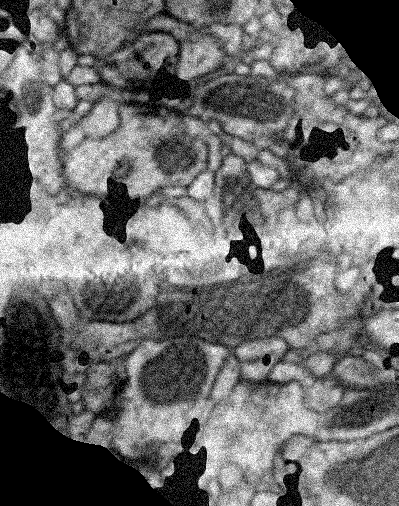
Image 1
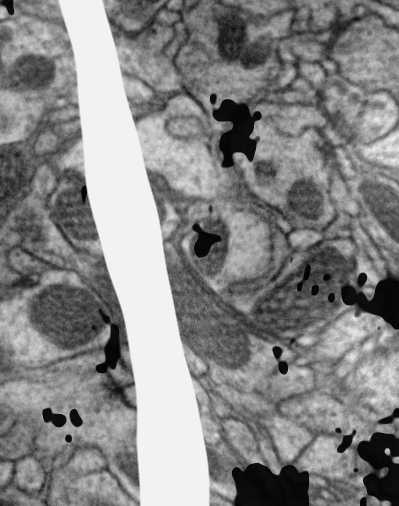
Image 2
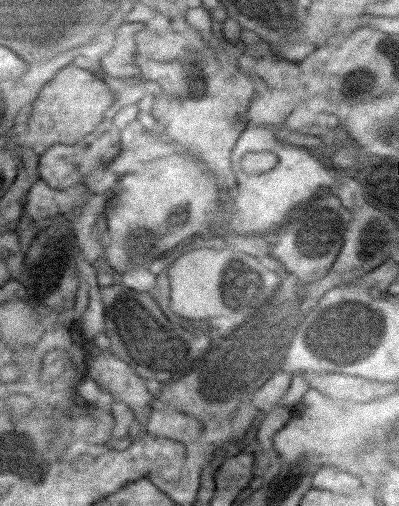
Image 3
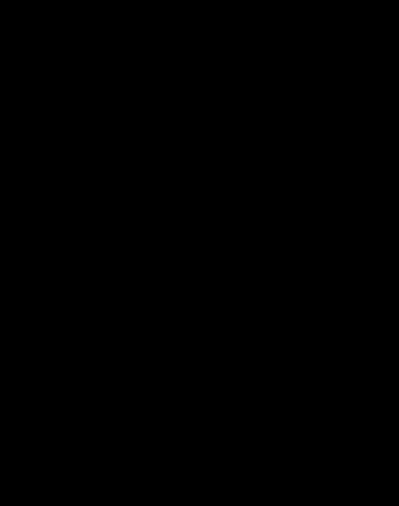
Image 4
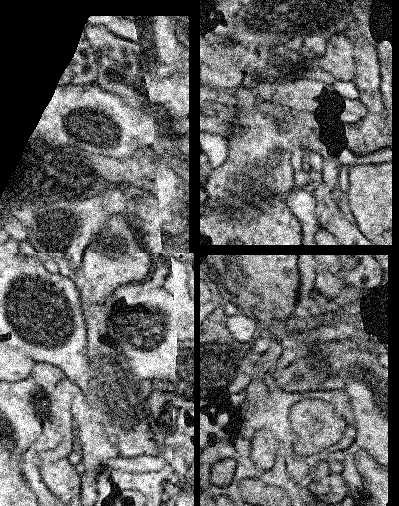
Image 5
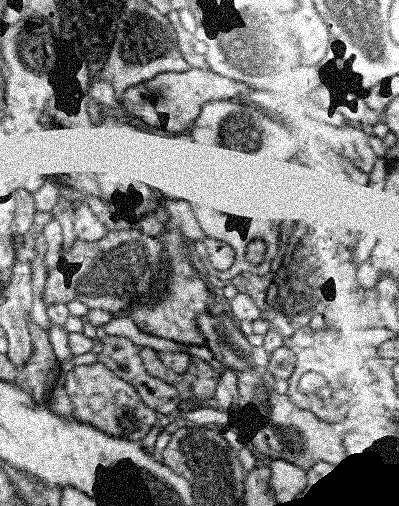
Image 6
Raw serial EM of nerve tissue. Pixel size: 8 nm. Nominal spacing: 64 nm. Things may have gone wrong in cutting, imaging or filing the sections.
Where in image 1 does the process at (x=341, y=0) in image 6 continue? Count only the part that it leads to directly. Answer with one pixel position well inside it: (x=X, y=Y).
(x=250, y=427)

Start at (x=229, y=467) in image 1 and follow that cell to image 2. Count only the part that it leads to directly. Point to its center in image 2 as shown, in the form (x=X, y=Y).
(x=20, y=435)

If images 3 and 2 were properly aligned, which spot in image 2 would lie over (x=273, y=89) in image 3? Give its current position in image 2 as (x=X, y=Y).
(x=158, y=58)

